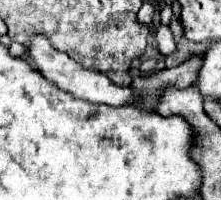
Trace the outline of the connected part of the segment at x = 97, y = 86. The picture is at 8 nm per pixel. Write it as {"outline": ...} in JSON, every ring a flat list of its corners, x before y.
{"outline":[[39,35,31,41,31,47,29,47,29,57,35,61,39,73,47,79,53,79,53,83,57,87,61,87,63,91,71,93,71,95,77,95,79,99,87,99,91,103,101,103,101,105,111,105,111,107,123,107,123,105,139,105,139,95,137,91,129,85,129,87,119,87,119,85,113,85,107,75,95,71,95,69,85,69,81,67,81,63,75,63,71,57,67,57,65,53,61,51,55,51,51,47,51,43]]}

